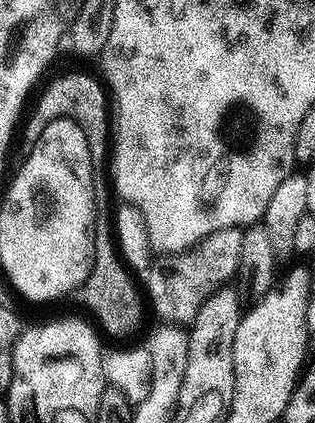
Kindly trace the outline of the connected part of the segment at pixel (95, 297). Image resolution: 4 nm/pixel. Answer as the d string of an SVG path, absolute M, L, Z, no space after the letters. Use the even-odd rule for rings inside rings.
M94 222L91 232L93 237L93 264L79 289L79 296L81 295L82 305L93 314L94 320L92 319L92 322L102 332L105 330L111 338L121 339L117 341L125 341L128 340L125 339L128 335L135 334L141 327L143 295L138 284L137 287L133 284L132 278L134 276L118 251L113 232L105 235L105 230L108 228L110 228L108 222Z

